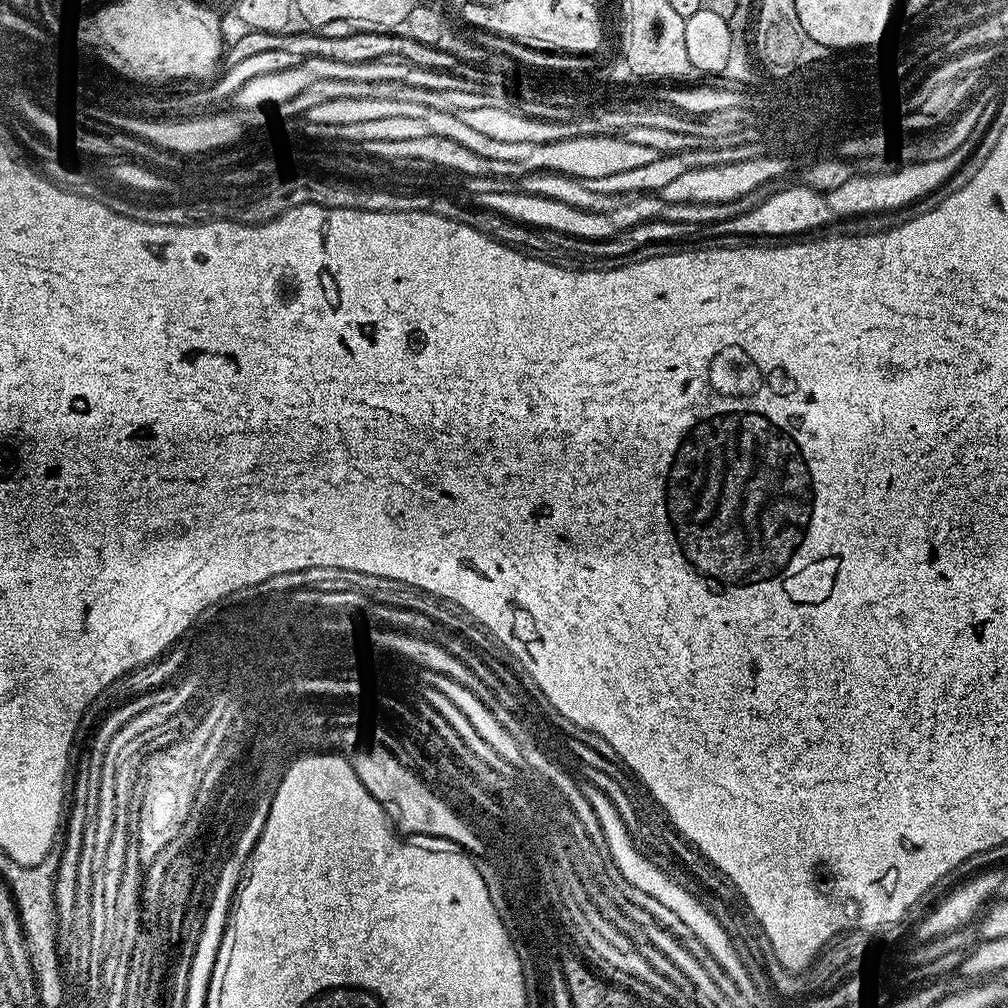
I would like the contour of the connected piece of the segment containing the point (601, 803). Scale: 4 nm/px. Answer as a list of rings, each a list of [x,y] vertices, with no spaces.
[[[588,786],[583,791],[586,801],[594,810],[595,817],[598,818],[602,834],[605,835],[606,846],[609,850],[608,860],[612,866],[617,868],[621,878],[625,880],[626,884],[642,890],[645,894],[650,894],[655,901],[662,902],[663,906],[666,906],[666,910],[674,913],[674,918],[680,919],[702,941],[702,946],[706,946],[706,950],[710,950],[710,954],[714,954],[714,958],[722,965],[722,970],[726,970],[726,974],[730,974],[730,978],[734,978],[734,986],[738,986],[738,990],[742,990],[742,994],[748,1001],[755,1001],[758,995],[754,981],[750,978],[750,972],[742,964],[742,960],[738,958],[732,937],[722,928],[721,922],[718,922],[718,919],[714,918],[710,910],[706,908],[701,897],[695,891],[692,892],[678,886],[678,883],[674,882],[668,874],[651,861],[645,851],[634,846],[631,834],[628,833],[614,802],[602,790]]]

